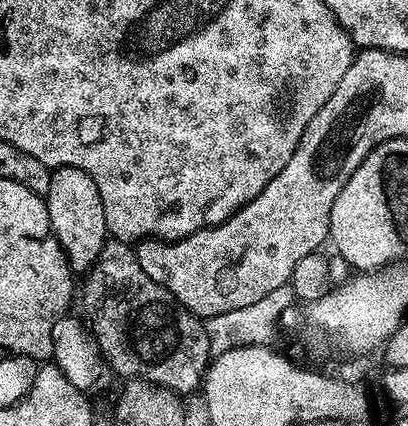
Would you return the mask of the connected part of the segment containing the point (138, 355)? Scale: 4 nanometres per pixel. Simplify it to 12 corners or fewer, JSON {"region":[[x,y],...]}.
{"region":[[107,240],[80,289],[110,373],[179,395],[212,360],[203,318]]}

